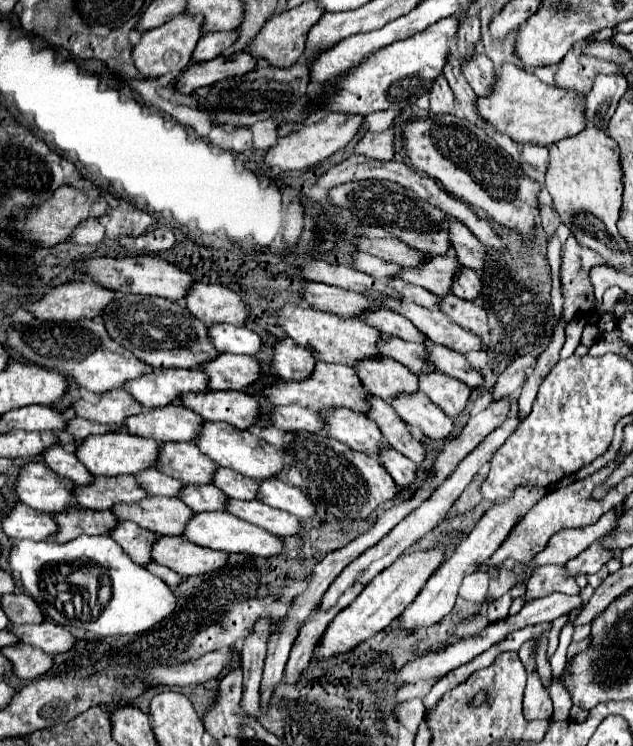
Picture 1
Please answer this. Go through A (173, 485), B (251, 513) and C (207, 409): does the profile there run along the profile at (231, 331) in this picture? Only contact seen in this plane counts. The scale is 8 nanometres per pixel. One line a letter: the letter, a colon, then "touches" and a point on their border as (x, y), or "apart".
A: apart
B: apart
C: apart

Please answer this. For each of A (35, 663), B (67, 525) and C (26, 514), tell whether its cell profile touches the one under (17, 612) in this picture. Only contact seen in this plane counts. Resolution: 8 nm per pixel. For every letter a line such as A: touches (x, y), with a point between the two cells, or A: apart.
A: apart
B: apart
C: apart

